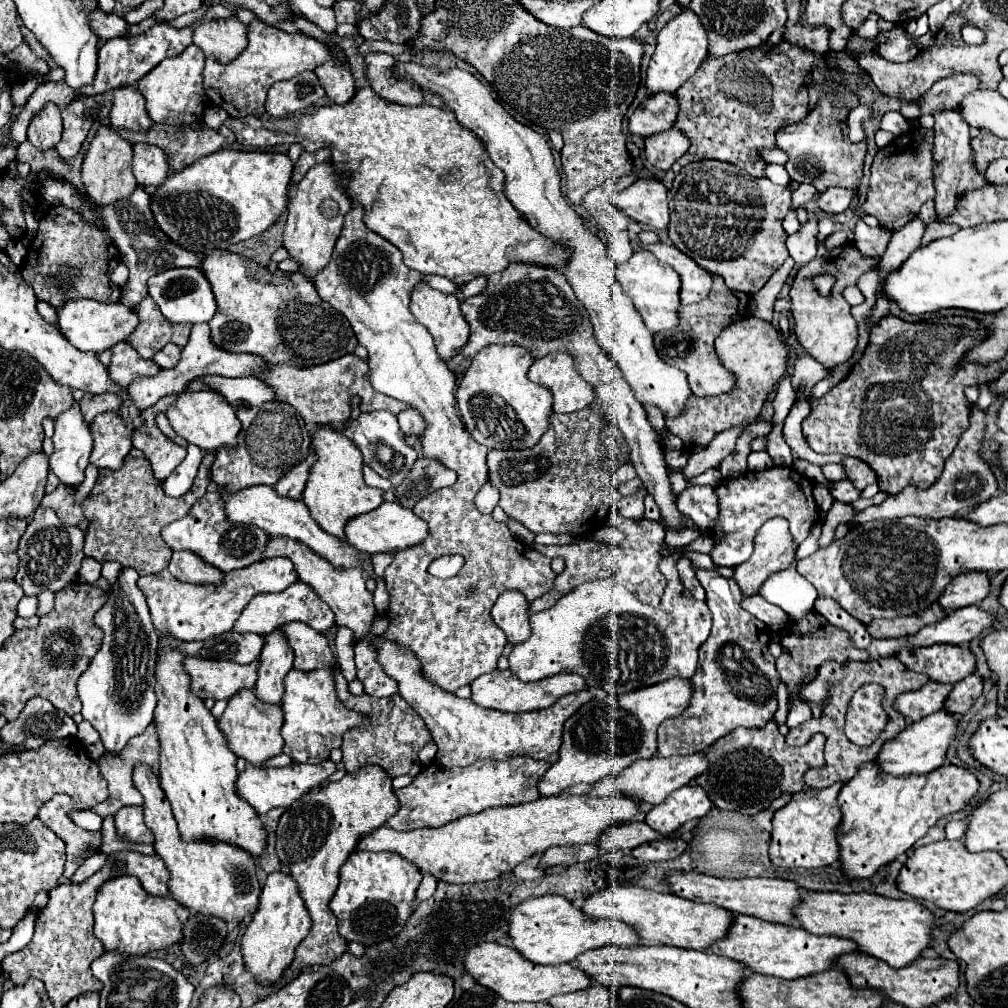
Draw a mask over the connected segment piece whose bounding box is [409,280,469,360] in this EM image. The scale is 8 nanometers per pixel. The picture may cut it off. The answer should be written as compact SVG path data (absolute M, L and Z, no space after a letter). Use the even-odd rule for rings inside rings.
M419 282L413 292L411 292L411 312L413 316L433 334L435 338L435 346L437 346L437 354L443 358L443 360L449 360L453 358L453 354L459 352L459 348L465 344L465 340L469 338L469 324L467 320L463 320L463 314L461 314L461 308L459 308L459 300L457 296L451 296L451 294L445 294L445 292L439 292L435 288L431 288L427 282Z

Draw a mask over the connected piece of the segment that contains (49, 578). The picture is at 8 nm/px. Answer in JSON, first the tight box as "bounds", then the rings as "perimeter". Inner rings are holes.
{"bounds":[15,508,85,596],"perimeter":[[[37,508],[33,520],[29,522],[25,534],[19,540],[17,556],[19,556],[19,570],[15,574],[15,582],[25,588],[27,596],[37,596],[41,590],[49,588],[53,592],[65,588],[77,580],[77,572],[85,558],[83,554],[83,530],[77,526],[63,524],[53,510]]]}

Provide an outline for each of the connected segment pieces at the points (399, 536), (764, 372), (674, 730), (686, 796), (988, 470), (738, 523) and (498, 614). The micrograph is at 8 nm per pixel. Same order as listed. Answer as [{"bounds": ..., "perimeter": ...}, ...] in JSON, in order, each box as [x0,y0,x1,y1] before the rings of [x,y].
[{"bounds":[345,502,429,554],"perimeter":[[[383,502],[373,512],[367,512],[357,520],[349,520],[349,524],[345,526],[345,534],[347,534],[347,542],[357,550],[379,554],[379,552],[401,552],[421,544],[429,536],[429,528],[427,528],[427,522],[423,522],[419,516],[413,514],[413,510],[401,506],[399,502],[393,502],[393,504]]]},{"bounds":[667,316,793,452],"perimeter":[[[755,316],[737,320],[729,328],[725,328],[725,332],[721,332],[721,336],[715,340],[715,348],[725,368],[733,370],[733,374],[737,376],[737,384],[733,392],[725,396],[715,398],[691,396],[687,416],[681,416],[681,420],[669,420],[667,424],[669,432],[681,436],[681,440],[687,446],[687,452],[701,452],[715,438],[715,434],[735,424],[753,422],[759,416],[769,392],[785,376],[787,360],[793,354],[793,348],[783,340],[783,334],[771,322]]]},{"bounds":[657,570,781,756],"perimeter":[[[693,570],[707,592],[705,602],[713,614],[713,630],[699,648],[699,666],[691,678],[695,692],[689,708],[677,718],[663,722],[657,730],[657,752],[661,756],[703,752],[737,726],[763,728],[777,710],[775,690],[781,678],[775,668],[775,658],[769,654],[767,632],[739,606],[743,594],[735,581],[723,578],[715,570]]]},{"bounds":[645,784,713,834],"perimeter":[[[691,784],[679,788],[679,792],[669,794],[661,804],[653,806],[647,812],[645,822],[661,834],[671,834],[685,822],[703,818],[711,808],[713,802],[705,796],[705,790],[697,784]]]},{"bounds":[855,406,999,524],"perimeter":[[[977,406],[973,408],[973,416],[969,418],[971,426],[963,432],[957,448],[945,462],[945,472],[941,474],[941,480],[933,484],[933,488],[919,490],[917,486],[909,486],[901,490],[897,496],[889,496],[885,502],[865,508],[857,518],[855,524],[865,524],[871,520],[891,520],[891,518],[903,518],[903,516],[921,516],[921,518],[965,518],[969,512],[973,512],[979,504],[987,502],[999,492],[997,476],[993,474],[993,468],[989,462],[981,458],[981,446],[985,436],[985,412]]]},{"bounds":[711,466,819,568],"perimeter":[[[773,466],[763,472],[747,472],[739,478],[723,480],[717,486],[717,496],[721,504],[721,520],[717,524],[717,532],[713,532],[715,548],[711,552],[711,558],[719,566],[735,568],[737,564],[745,562],[755,544],[755,534],[759,532],[761,524],[765,524],[769,518],[783,516],[791,524],[793,540],[801,544],[809,532],[809,528],[819,520],[819,508],[813,497],[814,482],[801,476],[795,468],[781,468]]]},{"bounds":[491,590,531,644],"perimeter":[[[507,590],[499,596],[497,604],[491,610],[493,622],[507,634],[511,644],[521,644],[529,638],[529,606],[531,602],[519,590]]]}]

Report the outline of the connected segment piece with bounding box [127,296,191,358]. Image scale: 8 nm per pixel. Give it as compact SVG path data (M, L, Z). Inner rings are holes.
M149 296L137 306L137 314L139 314L141 322L137 326L137 332L133 332L133 336L129 336L127 342L133 348L137 348L137 352L141 352L141 356L151 358L169 342L177 344L179 348L183 348L187 344L191 326L169 322L161 314L157 304L153 304L153 300L149 300Z

